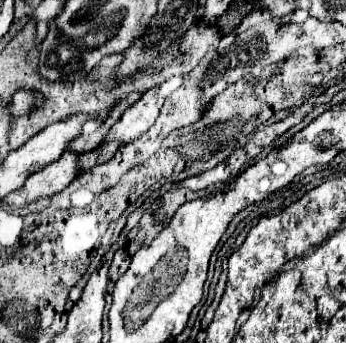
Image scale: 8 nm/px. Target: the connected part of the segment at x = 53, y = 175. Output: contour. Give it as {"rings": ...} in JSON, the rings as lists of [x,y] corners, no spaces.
{"rings":[[[67,150],[57,162],[45,166],[45,170],[39,170],[31,174],[25,182],[27,200],[33,202],[43,196],[53,196],[61,192],[67,184],[71,184],[79,176],[79,152]]]}

